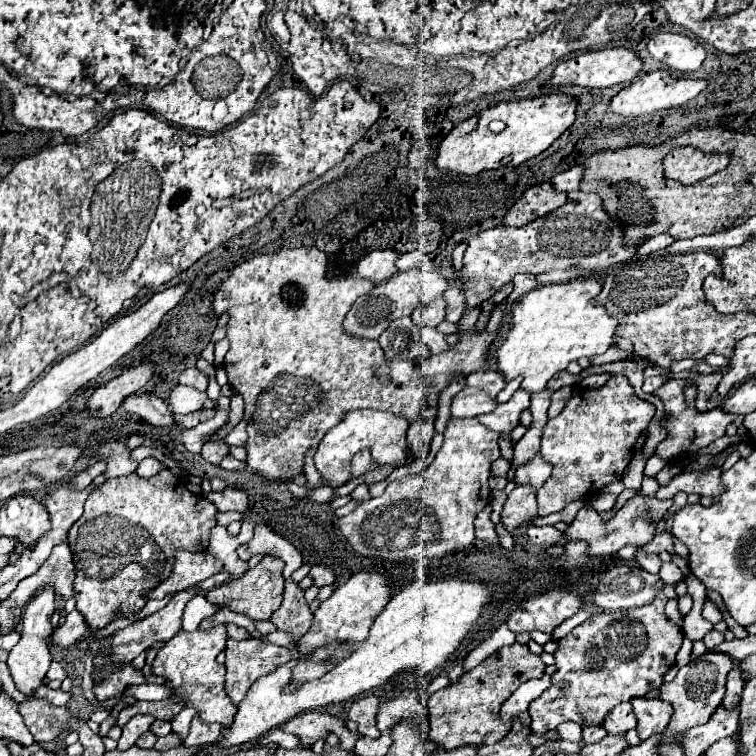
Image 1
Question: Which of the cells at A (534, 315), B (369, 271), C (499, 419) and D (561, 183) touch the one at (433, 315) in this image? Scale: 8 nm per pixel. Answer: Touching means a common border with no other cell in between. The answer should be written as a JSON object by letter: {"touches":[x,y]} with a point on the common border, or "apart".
{"A":"apart","B":"apart","C":"apart","D":"apart"}

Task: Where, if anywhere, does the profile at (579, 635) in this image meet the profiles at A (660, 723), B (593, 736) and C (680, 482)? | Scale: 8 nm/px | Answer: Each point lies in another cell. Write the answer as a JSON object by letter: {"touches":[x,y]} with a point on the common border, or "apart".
{"A":{"touches":[637,696]},"B":{"touches":[592,725]},"C":"apart"}

